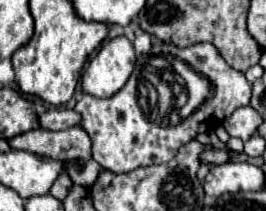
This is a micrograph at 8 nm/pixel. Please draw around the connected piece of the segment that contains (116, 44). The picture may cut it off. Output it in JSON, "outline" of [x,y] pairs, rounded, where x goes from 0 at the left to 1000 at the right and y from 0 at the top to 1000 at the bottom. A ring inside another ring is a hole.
{"outline":[[[444,171],[398,199],[331,294],[308,351],[308,427],[361,464],[429,455],[489,370],[511,256],[481,180]]]}

